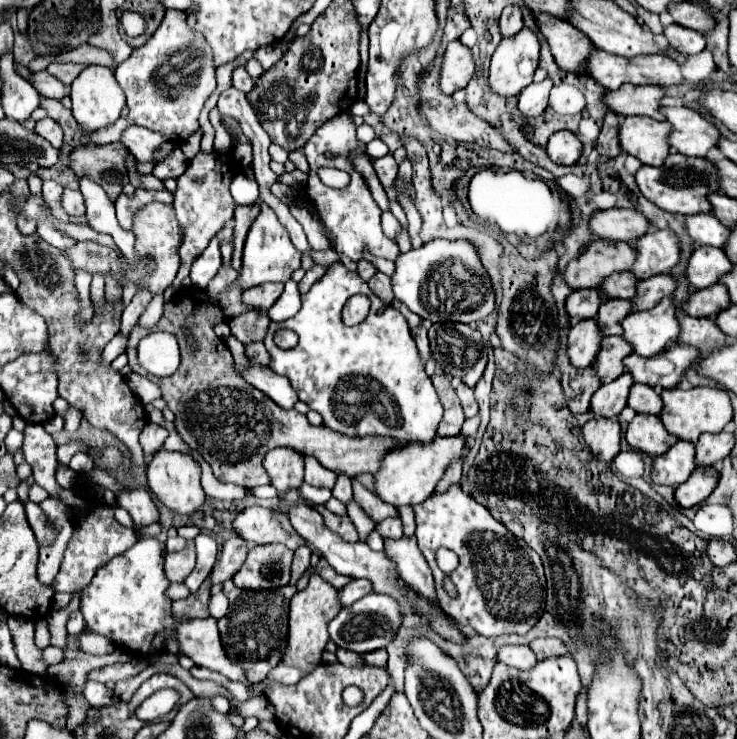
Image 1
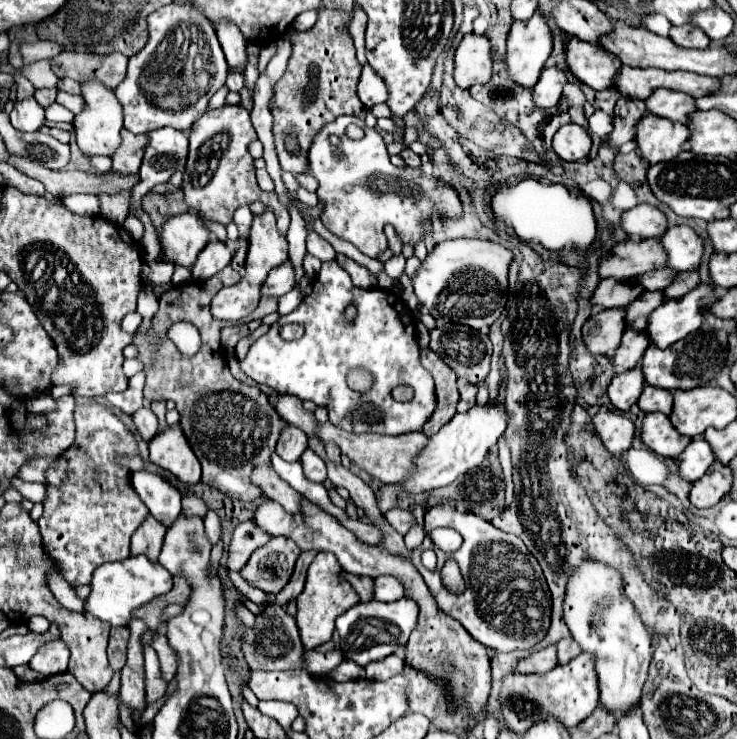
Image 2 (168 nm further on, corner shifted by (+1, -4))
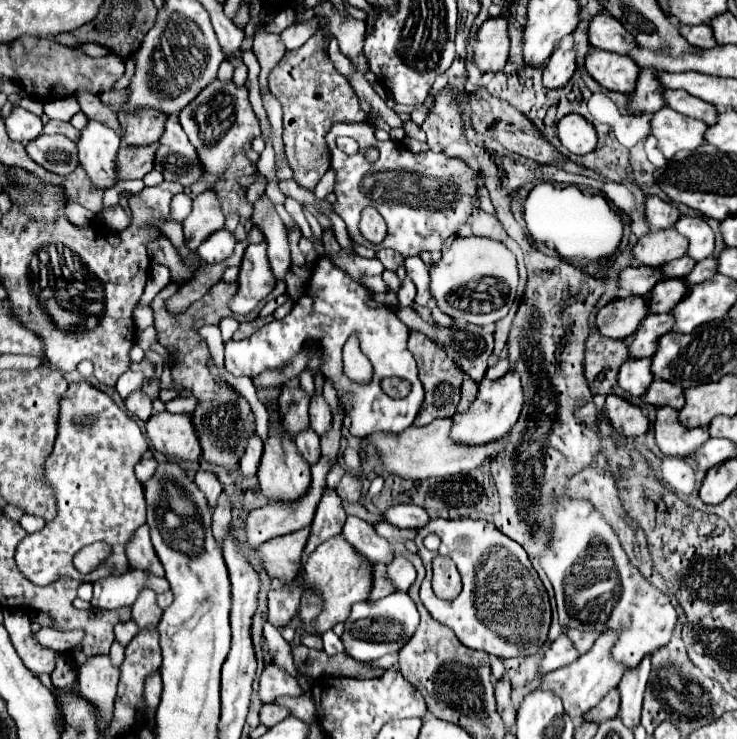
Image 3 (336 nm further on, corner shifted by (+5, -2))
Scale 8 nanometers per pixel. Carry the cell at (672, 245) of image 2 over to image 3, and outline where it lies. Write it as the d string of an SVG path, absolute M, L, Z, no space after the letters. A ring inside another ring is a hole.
M681 217L675 223L675 229L689 239L687 255L693 257L695 261L701 261L713 253L715 233L703 217Z

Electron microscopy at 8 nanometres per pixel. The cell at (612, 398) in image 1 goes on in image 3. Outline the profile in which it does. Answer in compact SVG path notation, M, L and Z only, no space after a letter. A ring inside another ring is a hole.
M651 357L627 359L619 369L619 385L631 395L645 395L651 381Z

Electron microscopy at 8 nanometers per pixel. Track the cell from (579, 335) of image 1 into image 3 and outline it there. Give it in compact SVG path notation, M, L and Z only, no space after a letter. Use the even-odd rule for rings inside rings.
M629 295L623 299L613 299L597 313L597 329L611 339L631 337L639 321L647 317L647 297Z

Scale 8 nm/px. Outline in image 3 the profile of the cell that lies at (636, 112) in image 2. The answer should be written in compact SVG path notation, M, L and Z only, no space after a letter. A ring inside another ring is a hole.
M655 67L641 69L637 89L629 95L631 97L631 105L629 105L631 111L633 113L659 111L661 107L665 107L663 91L665 91L665 87L659 87L659 83L655 83Z

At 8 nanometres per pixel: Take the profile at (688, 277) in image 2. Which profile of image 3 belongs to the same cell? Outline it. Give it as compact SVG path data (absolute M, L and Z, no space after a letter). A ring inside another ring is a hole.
M707 257L707 259L703 259L703 261L699 261L697 265L695 265L695 269L687 275L687 281L691 283L691 285L697 285L697 283L703 283L703 281L707 281L711 275L715 275L717 273L717 259L713 259L713 257Z

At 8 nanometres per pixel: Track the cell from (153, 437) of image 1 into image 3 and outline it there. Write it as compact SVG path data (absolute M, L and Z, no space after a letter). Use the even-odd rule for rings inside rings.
M139 387L137 391L129 393L129 397L125 399L125 405L127 405L127 411L131 411L135 417L139 417L141 421L147 421L153 413L153 407L151 407L151 399L147 397L147 393L143 391L143 387Z

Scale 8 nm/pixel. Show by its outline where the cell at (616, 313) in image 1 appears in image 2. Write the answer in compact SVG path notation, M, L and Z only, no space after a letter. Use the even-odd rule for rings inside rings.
M653 291L653 293L641 293L635 301L631 301L625 307L625 323L631 329L639 329L643 331L647 327L647 319L649 313L653 309L657 309L663 303L663 293L661 291Z

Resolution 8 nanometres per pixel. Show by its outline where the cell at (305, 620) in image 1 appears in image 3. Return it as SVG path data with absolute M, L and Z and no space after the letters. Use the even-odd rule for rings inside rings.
M335 535L321 543L303 565L307 573L307 583L319 587L323 597L323 611L315 619L315 629L319 633L325 633L333 629L337 623L345 621L351 613L353 603L367 601L371 593L371 563L367 559L359 559L359 553L343 535Z

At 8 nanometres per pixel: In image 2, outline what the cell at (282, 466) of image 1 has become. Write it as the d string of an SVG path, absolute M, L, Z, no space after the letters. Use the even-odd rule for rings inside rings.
M287 427L281 437L279 437L279 443L277 443L277 455L285 461L299 461L303 451L307 449L307 435L299 429L299 427Z

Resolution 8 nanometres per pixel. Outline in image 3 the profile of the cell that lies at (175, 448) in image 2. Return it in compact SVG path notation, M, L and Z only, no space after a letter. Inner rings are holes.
M153 413L151 419L147 419L145 429L159 453L189 461L199 459L201 447L189 413Z

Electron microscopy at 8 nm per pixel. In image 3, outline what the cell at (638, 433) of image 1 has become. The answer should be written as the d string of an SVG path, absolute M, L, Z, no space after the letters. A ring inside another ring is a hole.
M661 407L655 419L655 439L665 455L689 457L709 439L709 435L707 429L703 427L695 427L695 429L683 427L683 423L679 423L677 409Z

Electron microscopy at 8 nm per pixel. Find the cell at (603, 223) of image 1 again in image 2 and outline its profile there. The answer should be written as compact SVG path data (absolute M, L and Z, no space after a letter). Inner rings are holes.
M647 203L635 205L633 209L623 213L621 229L633 239L659 239L667 231L667 219L657 207L651 207Z

